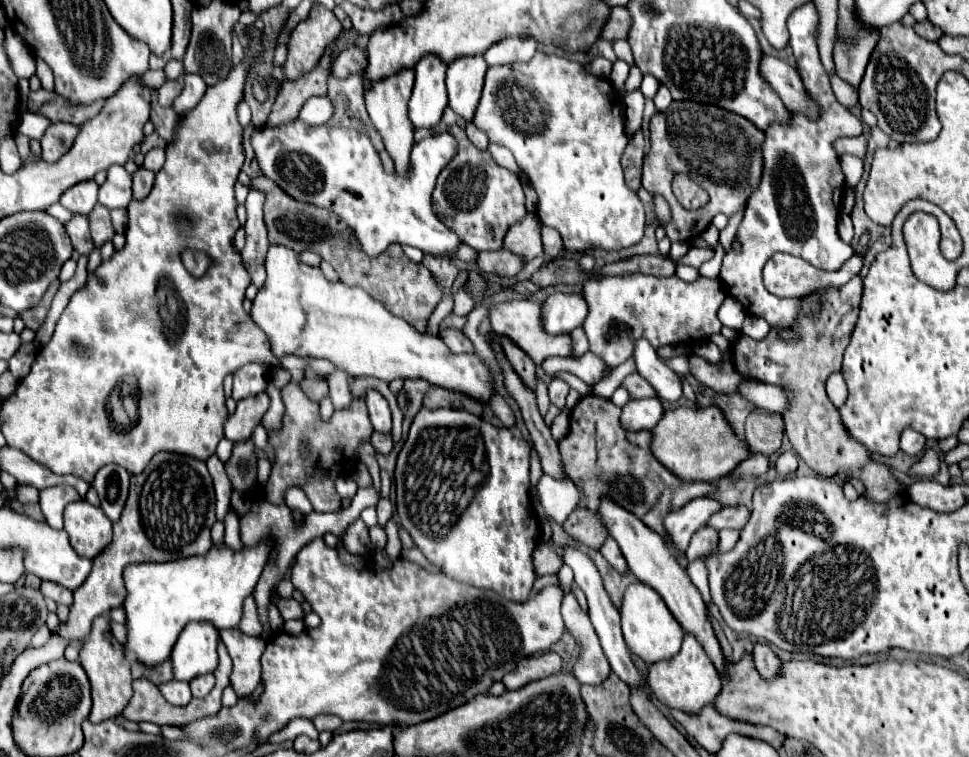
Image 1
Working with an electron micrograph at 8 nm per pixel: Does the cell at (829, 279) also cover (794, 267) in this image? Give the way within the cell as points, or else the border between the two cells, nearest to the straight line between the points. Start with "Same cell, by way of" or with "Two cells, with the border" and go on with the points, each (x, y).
Same cell, by way of (813, 276)

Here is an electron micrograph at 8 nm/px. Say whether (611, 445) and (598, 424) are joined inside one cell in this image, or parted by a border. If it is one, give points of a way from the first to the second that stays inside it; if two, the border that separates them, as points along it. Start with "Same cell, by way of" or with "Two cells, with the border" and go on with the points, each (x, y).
Same cell, by way of (609, 434)

